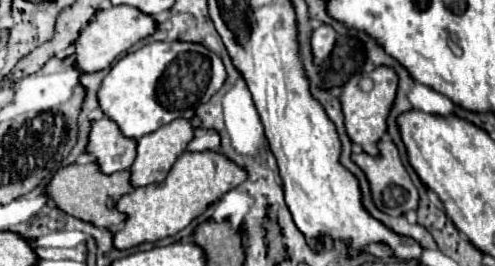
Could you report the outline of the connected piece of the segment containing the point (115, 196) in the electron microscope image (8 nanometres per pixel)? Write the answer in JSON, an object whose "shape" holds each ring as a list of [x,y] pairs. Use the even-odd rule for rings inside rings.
{"shape":[[[90,162],[90,164],[70,164],[70,166],[56,170],[52,180],[46,184],[44,194],[66,214],[70,214],[78,220],[90,222],[98,228],[106,228],[106,230],[114,232],[126,220],[126,216],[116,210],[116,202],[124,194],[134,190],[130,186],[128,176],[130,176],[128,172],[116,172],[116,174],[106,176],[98,170],[98,166],[94,162]]]}

